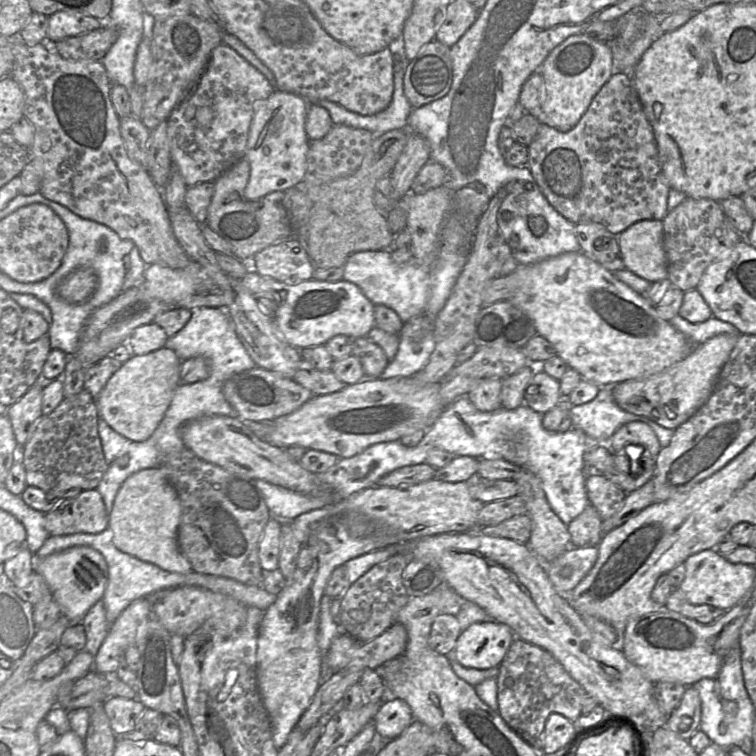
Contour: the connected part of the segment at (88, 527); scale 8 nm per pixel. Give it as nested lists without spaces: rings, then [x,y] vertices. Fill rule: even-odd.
[[[96,489],[82,491],[45,514],[45,529],[49,536],[98,534],[106,530],[108,524],[109,514]]]

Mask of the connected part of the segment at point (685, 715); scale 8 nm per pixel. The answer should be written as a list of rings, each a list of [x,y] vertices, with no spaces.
[[[688,686],[679,706],[668,716],[665,727],[678,737],[689,740],[699,730],[701,700],[698,691]]]

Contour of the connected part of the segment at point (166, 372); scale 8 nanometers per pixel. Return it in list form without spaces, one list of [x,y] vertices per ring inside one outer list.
[[[164,347],[142,356],[133,355],[111,376],[96,398],[100,419],[131,441],[146,441],[163,419],[180,385],[181,363],[173,350]]]

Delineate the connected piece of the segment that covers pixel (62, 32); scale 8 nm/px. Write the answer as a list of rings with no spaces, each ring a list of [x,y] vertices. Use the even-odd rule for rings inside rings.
[[[58,11],[49,16],[47,41],[55,43],[107,25],[107,18],[97,19],[77,11]]]

